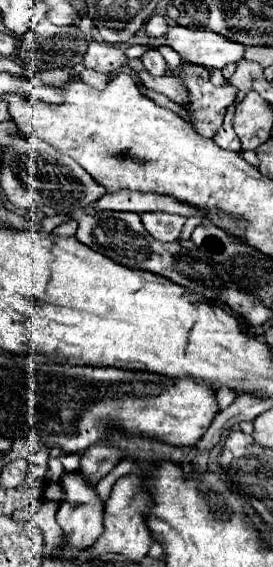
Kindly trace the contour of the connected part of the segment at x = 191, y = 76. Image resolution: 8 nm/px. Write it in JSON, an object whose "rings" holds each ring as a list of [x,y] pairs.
{"rings":[[[183,65],[183,71],[167,71],[173,75],[179,75],[189,89],[191,95],[191,109],[195,109],[193,115],[193,127],[203,137],[213,137],[217,129],[223,123],[223,115],[227,105],[231,105],[237,97],[237,89],[233,85],[215,87],[209,81],[209,71],[205,67],[197,65]]]}

